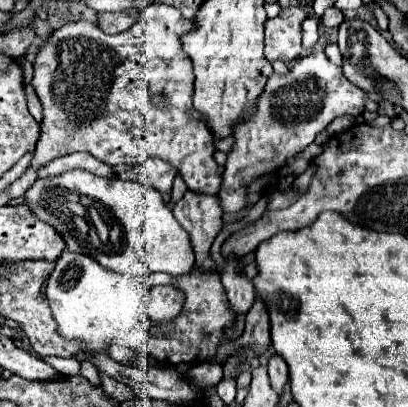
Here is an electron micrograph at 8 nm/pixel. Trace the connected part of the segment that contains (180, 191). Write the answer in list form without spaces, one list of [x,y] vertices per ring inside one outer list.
[[[177,177],[177,179],[175,179],[175,183],[173,183],[173,191],[171,191],[169,207],[173,207],[173,205],[179,201],[179,197],[181,197],[181,195],[185,195],[185,193],[187,193],[187,185],[185,185],[185,181],[183,181],[181,177]]]

